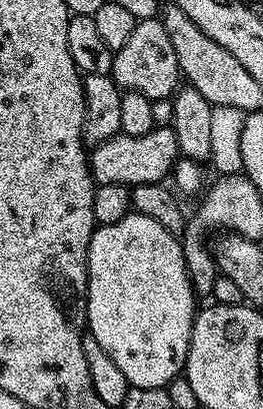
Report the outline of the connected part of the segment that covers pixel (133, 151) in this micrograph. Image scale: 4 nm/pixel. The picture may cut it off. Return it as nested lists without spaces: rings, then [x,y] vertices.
[[[168,125],[158,126],[143,136],[119,133],[111,140],[92,147],[89,154],[89,170],[93,173],[93,180],[97,186],[119,185],[132,188],[139,184],[164,183],[170,177],[178,158],[177,141],[172,129]]]

